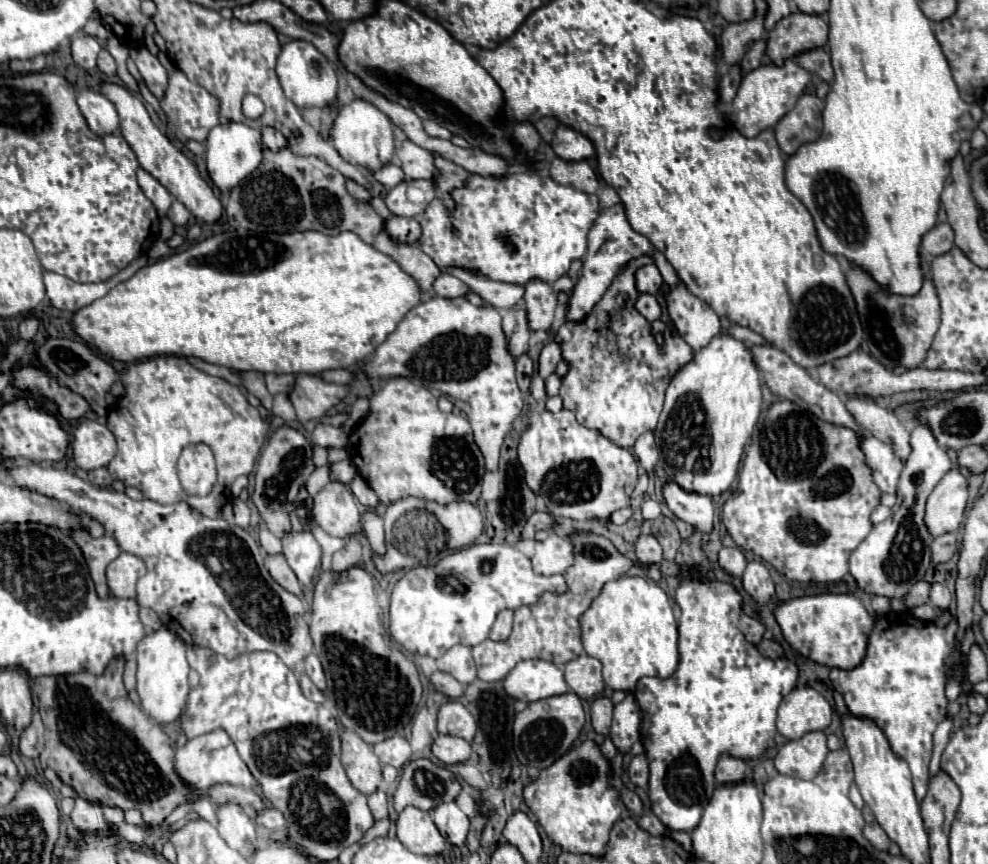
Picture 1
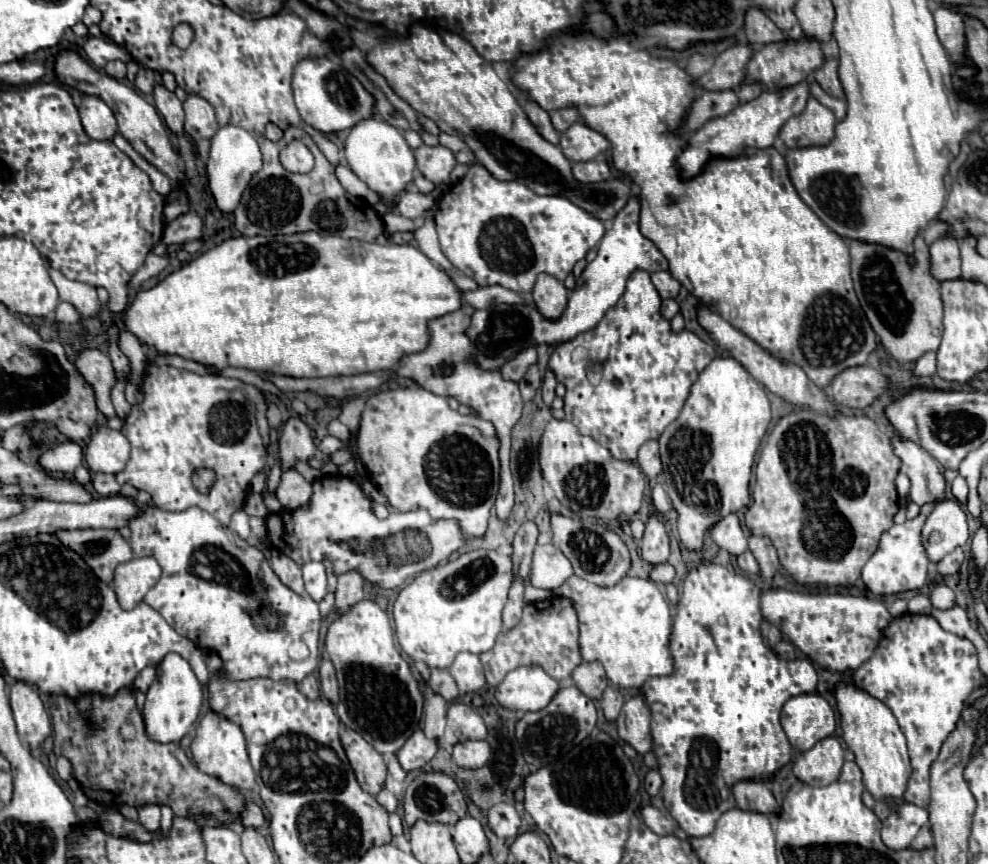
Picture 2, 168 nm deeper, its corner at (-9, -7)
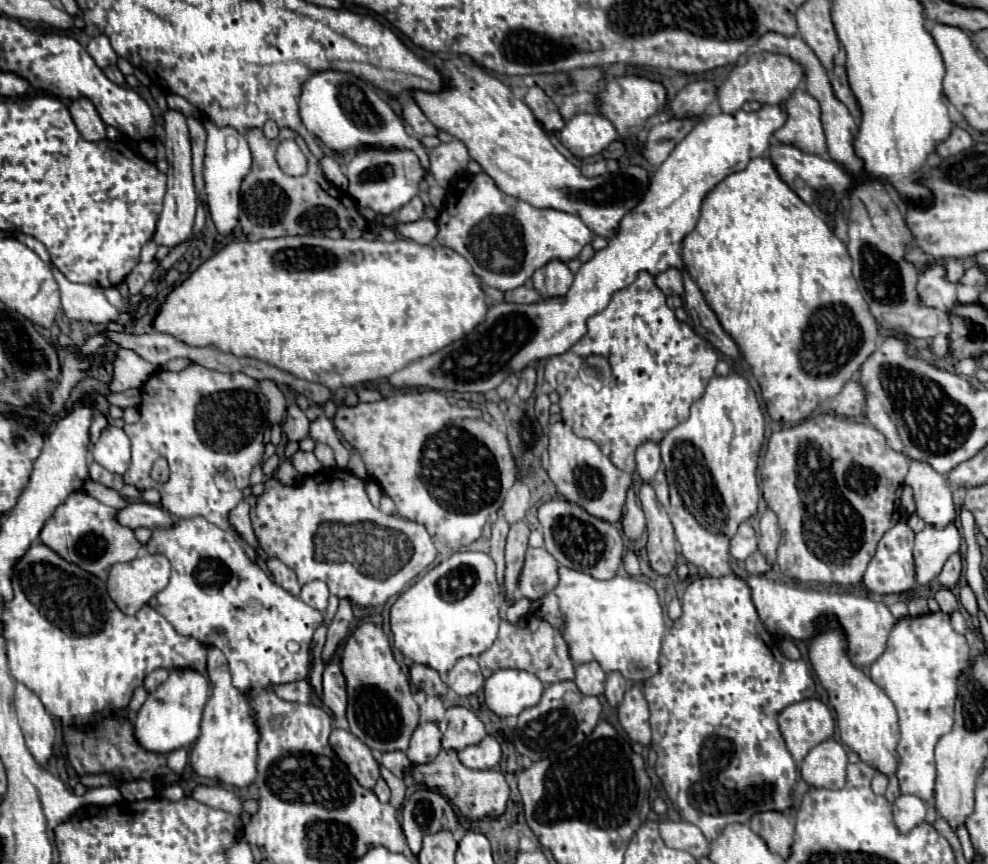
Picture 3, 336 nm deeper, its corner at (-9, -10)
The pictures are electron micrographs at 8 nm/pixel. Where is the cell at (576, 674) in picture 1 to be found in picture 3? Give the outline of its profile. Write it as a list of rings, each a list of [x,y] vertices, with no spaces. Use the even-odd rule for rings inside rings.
[[[589,661],[575,667],[575,685],[583,695],[601,695],[605,687],[605,671],[599,663]]]

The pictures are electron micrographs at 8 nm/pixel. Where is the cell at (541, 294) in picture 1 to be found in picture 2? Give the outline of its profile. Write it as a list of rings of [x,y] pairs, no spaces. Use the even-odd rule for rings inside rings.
[[[539,276],[535,288],[533,288],[533,300],[537,310],[547,320],[559,320],[565,306],[567,306],[567,290],[563,282],[555,280],[553,276]]]

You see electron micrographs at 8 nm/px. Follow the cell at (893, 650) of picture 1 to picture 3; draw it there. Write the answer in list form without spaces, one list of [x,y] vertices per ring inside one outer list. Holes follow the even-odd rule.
[[[943,611],[921,617],[905,617],[895,623],[885,653],[871,665],[869,677],[889,695],[899,715],[899,787],[901,793],[919,795],[925,803],[933,801],[935,759],[933,747],[953,727],[953,705],[957,695],[959,671],[967,669],[969,645],[951,627]]]

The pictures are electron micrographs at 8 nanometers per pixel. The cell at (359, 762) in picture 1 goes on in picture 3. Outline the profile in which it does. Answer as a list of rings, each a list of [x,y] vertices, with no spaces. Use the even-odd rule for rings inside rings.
[[[333,729],[329,745],[337,753],[337,757],[347,765],[347,769],[359,781],[361,787],[371,789],[375,785],[375,781],[379,779],[379,763],[363,741],[355,739],[351,731]]]

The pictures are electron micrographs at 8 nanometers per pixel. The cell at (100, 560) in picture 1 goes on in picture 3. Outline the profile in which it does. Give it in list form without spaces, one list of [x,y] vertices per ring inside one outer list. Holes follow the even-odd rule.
[[[85,491],[71,493],[69,499],[57,507],[55,515],[47,521],[41,531],[41,543],[53,549],[65,561],[75,563],[83,571],[89,571],[91,575],[103,581],[107,579],[111,565],[119,561],[131,561],[143,549],[143,545],[135,539],[133,529],[117,521],[117,509],[99,503]]]

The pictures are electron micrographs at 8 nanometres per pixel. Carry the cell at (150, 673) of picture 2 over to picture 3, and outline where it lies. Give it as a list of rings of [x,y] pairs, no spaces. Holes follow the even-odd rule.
[[[157,669],[157,671],[153,671],[153,673],[147,675],[147,679],[145,679],[143,685],[145,685],[145,689],[151,693],[151,691],[155,691],[155,687],[161,685],[167,677],[169,677],[169,671],[167,671],[167,669]]]

